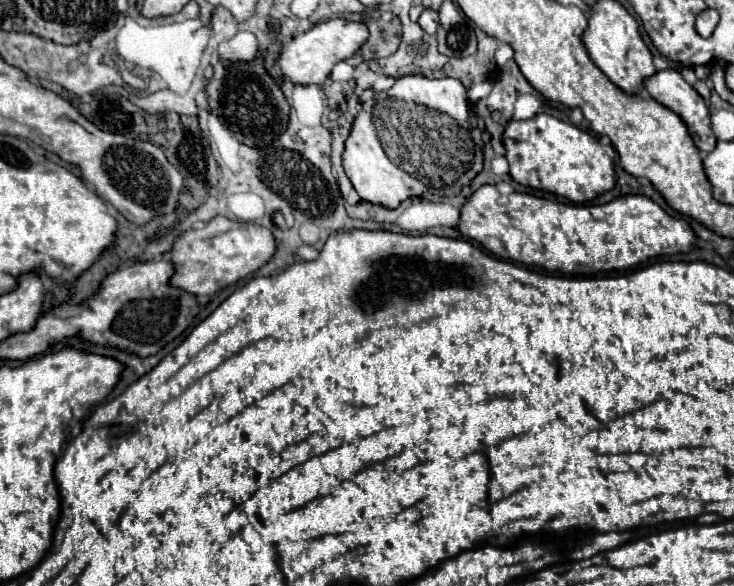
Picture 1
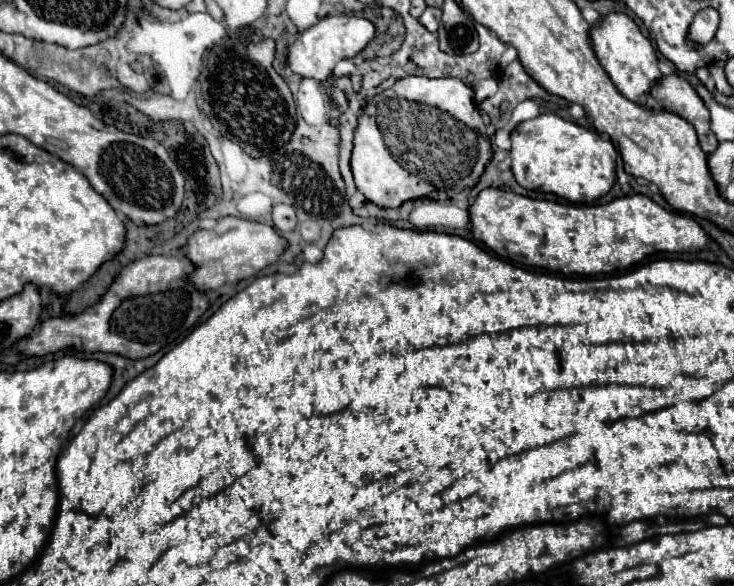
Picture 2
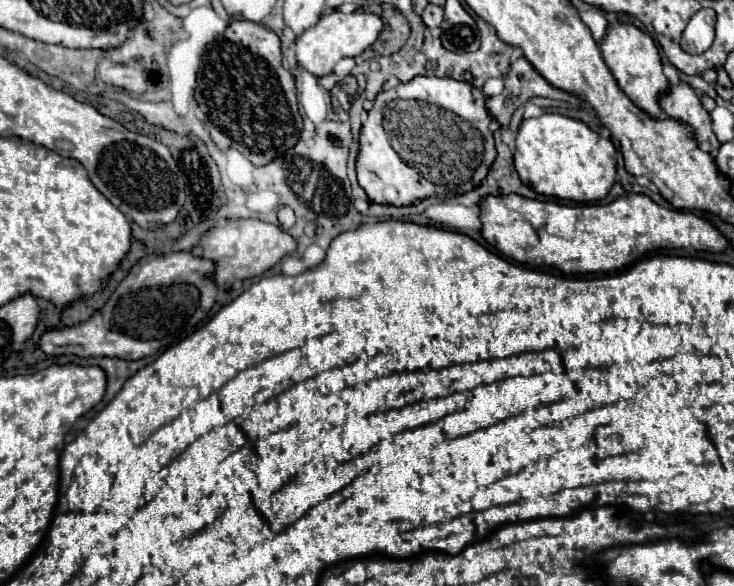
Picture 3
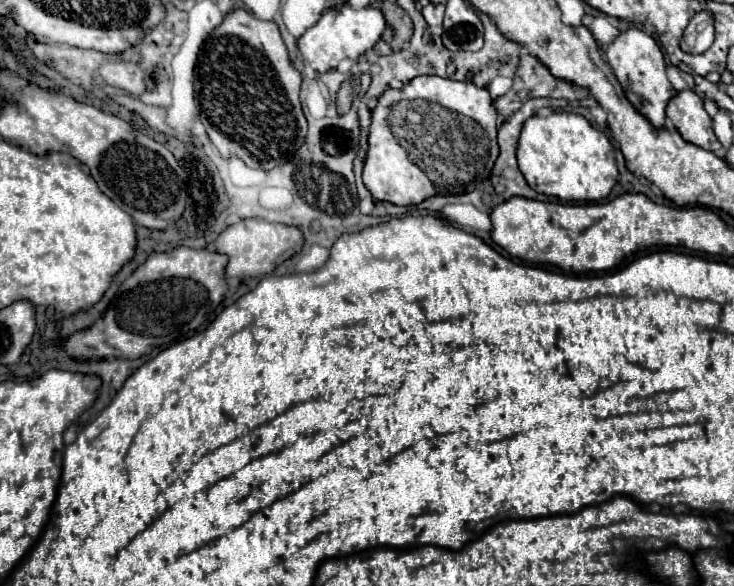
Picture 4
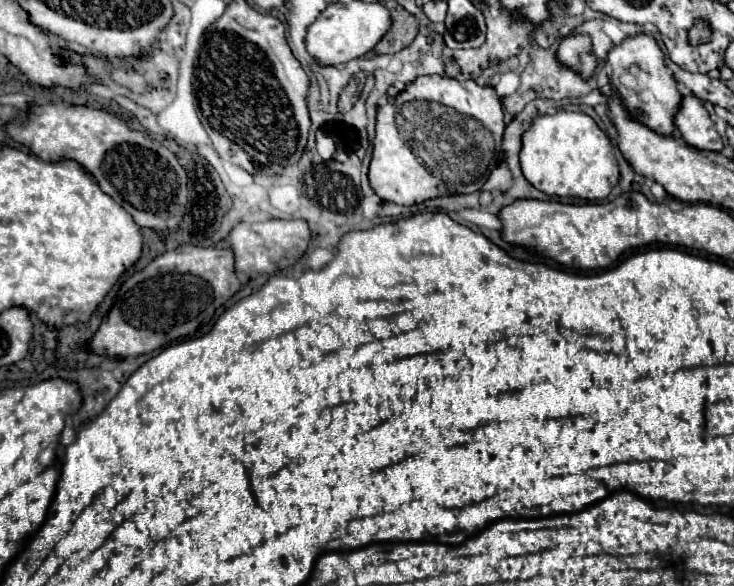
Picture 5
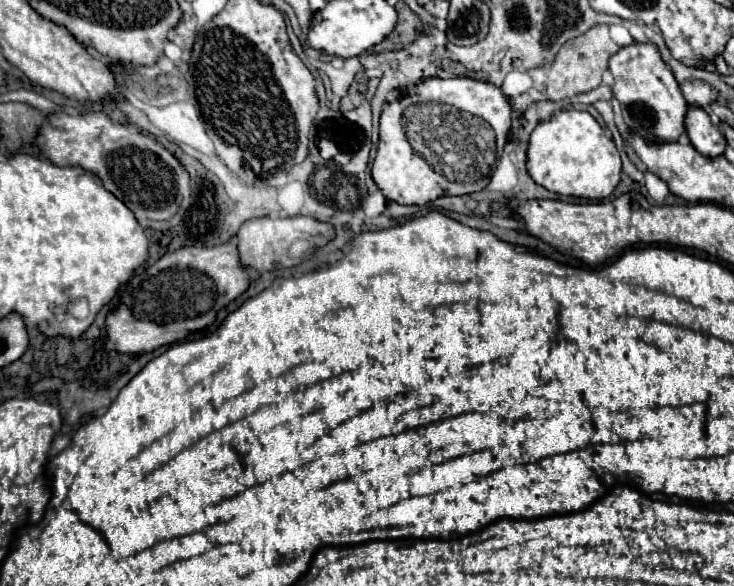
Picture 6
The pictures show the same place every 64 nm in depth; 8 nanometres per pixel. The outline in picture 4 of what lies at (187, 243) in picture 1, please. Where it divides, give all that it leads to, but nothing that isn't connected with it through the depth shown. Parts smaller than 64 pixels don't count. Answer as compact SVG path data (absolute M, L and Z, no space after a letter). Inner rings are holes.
M248 218L240 220L236 224L230 224L218 238L216 238L218 252L224 252L230 256L226 266L228 278L244 278L244 276L264 276L272 274L280 264L296 256L304 246L304 234L300 226L288 226L288 224L274 224L268 220Z

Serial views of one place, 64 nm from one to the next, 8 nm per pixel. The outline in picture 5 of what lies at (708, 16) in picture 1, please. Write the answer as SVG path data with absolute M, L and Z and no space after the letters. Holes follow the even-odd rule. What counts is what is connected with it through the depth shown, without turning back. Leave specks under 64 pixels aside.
M696 22L696 26L690 30L690 42L696 44L696 42L706 42L708 40L708 34L710 30L707 26L704 26L702 22Z

